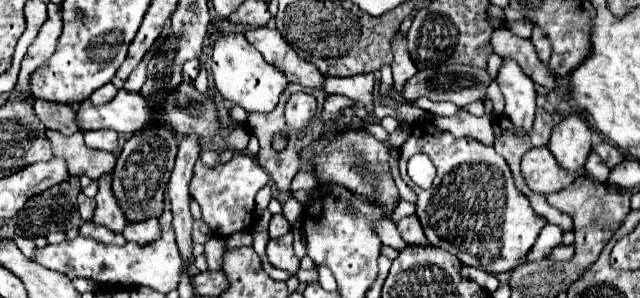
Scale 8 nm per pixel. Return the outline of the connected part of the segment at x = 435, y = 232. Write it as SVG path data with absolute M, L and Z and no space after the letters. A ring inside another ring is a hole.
M431 119L413 123L409 139L401 145L399 171L417 195L415 209L429 243L451 251L463 265L491 275L513 271L527 261L535 239L547 225L541 215L531 211L531 203L515 187L509 165L495 153L493 145L483 145L473 137L457 139L437 129ZM413 153L429 155L437 169L437 177L427 191L421 191L407 175L407 159Z

